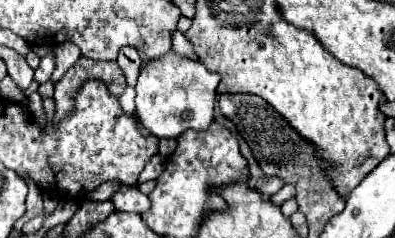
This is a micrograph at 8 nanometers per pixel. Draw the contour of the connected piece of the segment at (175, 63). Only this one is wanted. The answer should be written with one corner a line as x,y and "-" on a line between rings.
170,51
162,57
150,59
142,67
136,83
136,115
158,139
176,139
188,129
204,131
214,119
218,83
220,75
208,71
204,63

